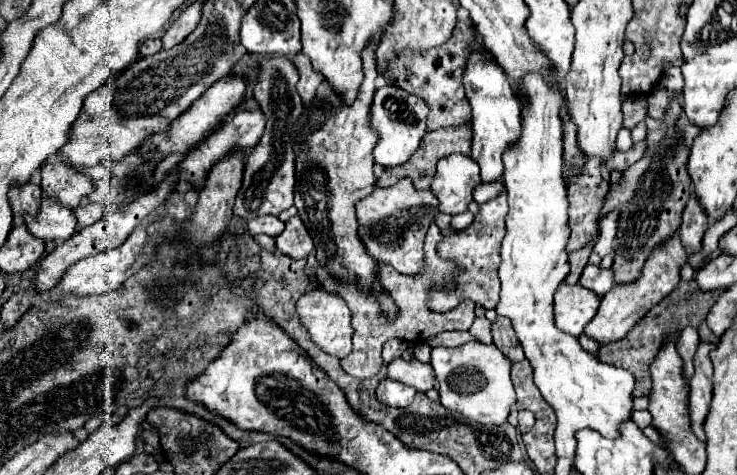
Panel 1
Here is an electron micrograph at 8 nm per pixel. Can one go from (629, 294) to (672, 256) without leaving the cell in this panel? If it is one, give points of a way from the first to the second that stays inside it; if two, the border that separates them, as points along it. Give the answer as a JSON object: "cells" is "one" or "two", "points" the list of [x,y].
{"cells":"one","points":[[649,272]]}

